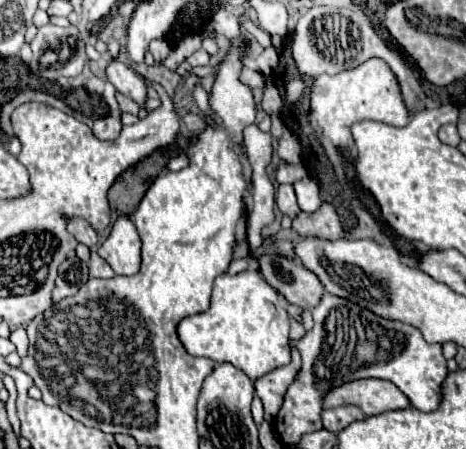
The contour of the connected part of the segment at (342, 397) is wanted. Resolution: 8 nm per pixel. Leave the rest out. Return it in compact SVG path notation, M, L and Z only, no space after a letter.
M353 380L349 384L343 384L341 388L335 388L325 396L323 400L323 428L331 432L341 432L341 428L349 426L353 420L363 420L373 414L381 414L387 410L397 410L397 408L407 408L409 400L407 396L391 382L387 380Z

